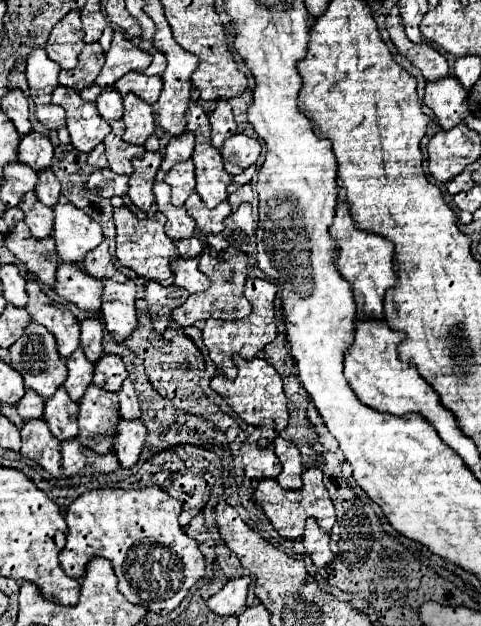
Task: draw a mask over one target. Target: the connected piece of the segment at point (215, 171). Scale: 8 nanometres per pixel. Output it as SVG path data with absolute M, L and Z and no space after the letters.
M189 108L185 124L187 130L195 132L195 150L191 156L197 176L195 192L201 196L207 208L215 208L217 204L227 200L227 186L233 182L233 176L223 168L221 152L209 140L211 126L203 108Z

